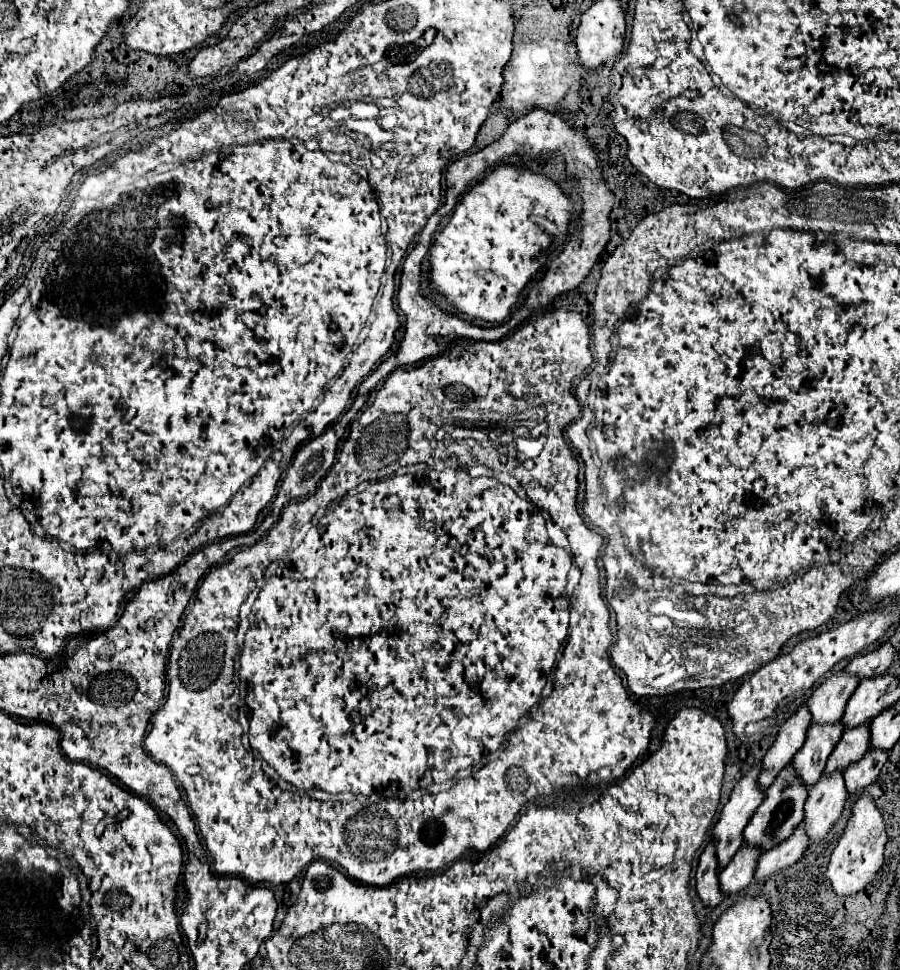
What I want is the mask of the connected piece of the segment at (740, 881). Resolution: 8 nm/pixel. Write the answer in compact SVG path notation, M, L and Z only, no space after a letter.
M739 850L733 862L719 874L719 888L725 896L743 892L753 882L753 866L757 866L757 854L753 850Z

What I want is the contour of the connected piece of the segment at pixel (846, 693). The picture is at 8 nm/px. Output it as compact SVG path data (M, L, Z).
M835 672L819 688L815 688L813 696L807 700L811 724L831 724L841 720L845 704L855 692L857 682L859 680L847 672Z

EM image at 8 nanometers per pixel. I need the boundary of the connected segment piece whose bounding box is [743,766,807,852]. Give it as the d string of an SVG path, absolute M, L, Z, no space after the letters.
M789 766L785 770L781 770L781 774L777 774L773 786L769 786L769 790L765 792L763 804L755 810L749 824L745 826L743 844L755 846L761 852L767 852L767 850L779 846L781 842L785 842L793 834L793 830L799 826L799 822L803 820L801 806L805 804L805 798L807 798L805 786L801 786L801 782L797 782L797 778L793 778L793 770L789 770Z

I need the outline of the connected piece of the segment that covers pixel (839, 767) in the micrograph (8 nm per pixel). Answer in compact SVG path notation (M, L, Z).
M857 726L853 730L845 730L839 744L831 752L827 766L825 766L825 776L831 776L833 772L843 772L847 766L859 762L863 754L869 750L869 726Z

